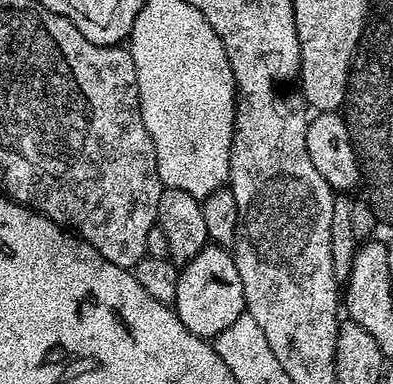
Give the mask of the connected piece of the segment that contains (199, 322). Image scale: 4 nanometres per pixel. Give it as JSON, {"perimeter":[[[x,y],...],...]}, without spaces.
{"perimeter":[[[206,244],[194,259],[190,259],[180,269],[178,295],[174,302],[178,319],[194,335],[205,339],[215,339],[234,319],[246,312],[242,275],[238,275],[235,256],[225,246]]]}

